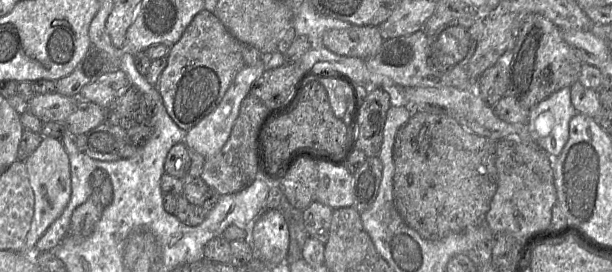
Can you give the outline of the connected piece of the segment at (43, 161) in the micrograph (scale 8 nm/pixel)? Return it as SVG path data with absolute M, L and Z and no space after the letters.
M43 137L37 149L24 162L34 193L34 216L21 253L33 255L38 240L68 204L71 195L70 164L62 141L51 137Z

